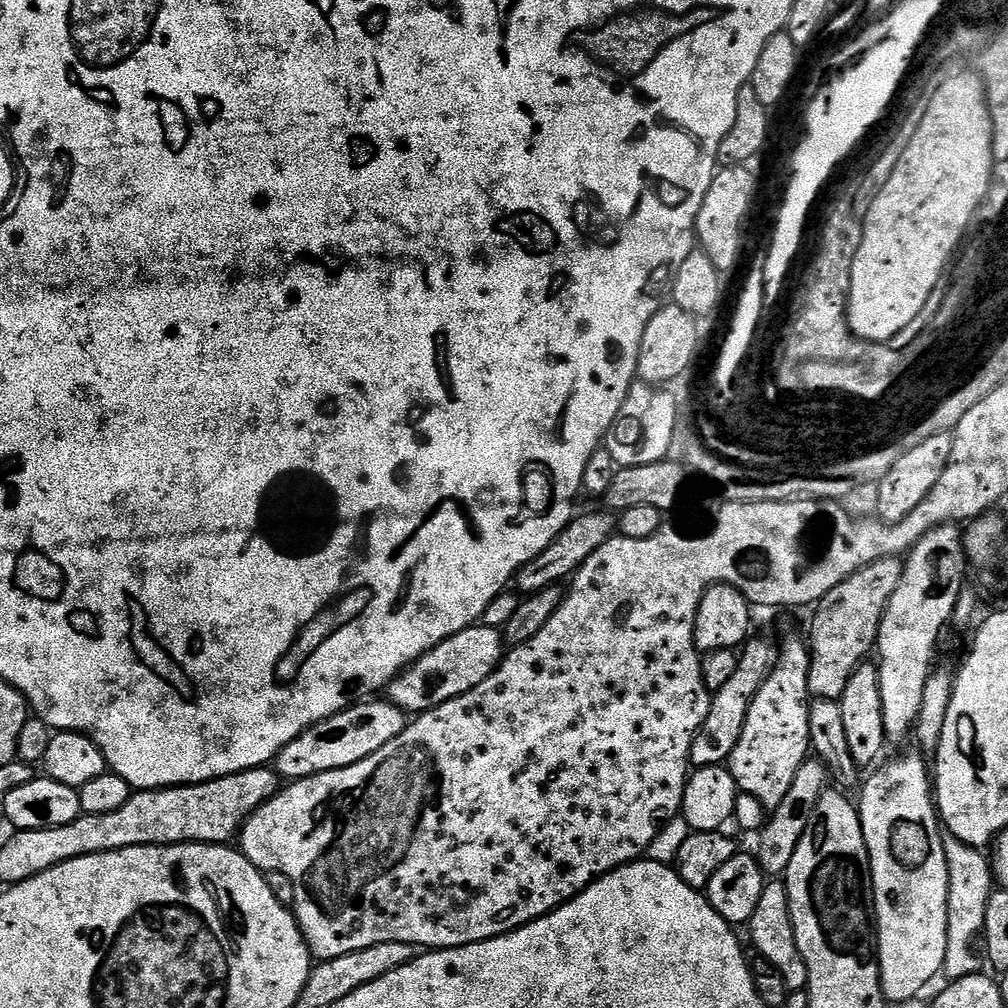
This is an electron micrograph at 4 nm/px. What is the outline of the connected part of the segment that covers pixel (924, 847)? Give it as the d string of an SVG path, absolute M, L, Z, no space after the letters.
M900 756L890 761L885 768L877 767L871 773L873 776L863 781L858 799L862 834L866 838L866 850L872 867L880 985L888 1002L917 999L921 995L920 991L936 975L939 977L943 973L946 958L948 867L944 849L945 833L936 811L934 780L929 765L928 768L924 765L925 757L920 756Z

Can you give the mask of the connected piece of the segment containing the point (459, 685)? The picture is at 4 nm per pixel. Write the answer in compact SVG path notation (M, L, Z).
M483 622L446 638L434 650L422 654L392 679L386 689L387 699L405 714L432 712L438 706L482 686L506 655L506 641L499 628L487 628Z

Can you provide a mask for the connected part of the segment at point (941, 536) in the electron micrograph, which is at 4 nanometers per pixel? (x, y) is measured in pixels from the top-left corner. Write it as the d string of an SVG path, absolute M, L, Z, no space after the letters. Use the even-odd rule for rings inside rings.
M955 523L943 524L925 534L916 547L907 553L904 574L898 590L890 598L878 630L875 651L880 652L880 689L882 690L882 722L886 726L888 744L900 744L913 735L922 710L922 694L926 694L926 682L931 678L936 660L936 643L944 627L955 617L958 598L966 590L964 575L970 569L970 561L964 550L964 532Z

